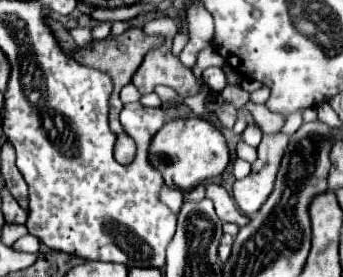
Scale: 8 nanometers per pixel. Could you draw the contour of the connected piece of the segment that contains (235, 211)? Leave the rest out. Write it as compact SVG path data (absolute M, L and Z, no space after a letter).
M210 183L210 185L206 187L206 197L214 203L214 209L216 209L218 217L220 217L222 221L236 223L236 225L240 225L240 227L250 221L248 217L244 217L244 215L240 213L240 209L236 207L234 199L230 197L230 193L228 193L222 185Z

